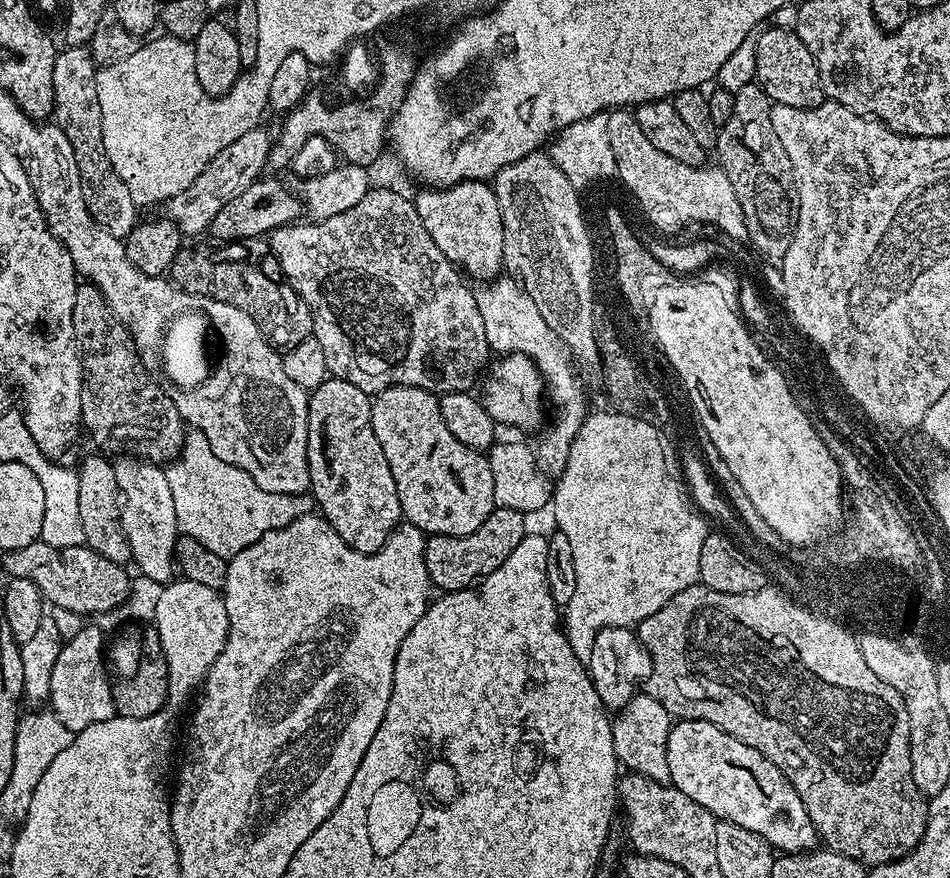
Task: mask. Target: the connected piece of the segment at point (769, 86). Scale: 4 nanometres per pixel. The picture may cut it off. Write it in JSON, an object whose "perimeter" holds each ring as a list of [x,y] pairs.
{"perimeter":[[[765,27],[756,42],[756,78],[755,83],[768,96],[773,104],[794,106],[795,108],[817,108],[825,103],[826,97],[820,79],[818,66],[814,66],[814,58],[810,58],[810,50],[802,43],[802,38],[791,27]]]}

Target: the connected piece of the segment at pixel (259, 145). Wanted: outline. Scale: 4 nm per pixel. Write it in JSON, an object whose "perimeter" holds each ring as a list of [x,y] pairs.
{"perimeter":[[[261,126],[242,134],[238,142],[230,142],[226,150],[219,152],[207,166],[198,174],[198,178],[182,194],[174,194],[166,201],[167,219],[180,227],[185,237],[196,236],[199,232],[207,233],[214,222],[214,216],[226,202],[234,202],[242,190],[249,188],[252,183],[265,175],[264,168],[269,167],[268,155],[272,152],[274,143],[273,133]]]}

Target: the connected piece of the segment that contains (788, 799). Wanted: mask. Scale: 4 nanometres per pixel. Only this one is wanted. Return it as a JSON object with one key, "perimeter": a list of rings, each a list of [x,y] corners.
{"perimeter":[[[677,719],[668,732],[666,762],[670,766],[668,780],[672,787],[682,790],[686,798],[694,798],[698,806],[706,806],[717,821],[734,822],[734,826],[742,826],[742,830],[758,834],[780,854],[807,852],[817,847],[814,822],[810,822],[810,814],[806,814],[806,806],[802,806],[802,798],[798,798],[786,774],[782,774],[782,770],[778,770],[770,758],[746,746],[746,742],[738,742],[738,738],[726,734],[726,730],[718,730],[718,726],[705,720]]]}

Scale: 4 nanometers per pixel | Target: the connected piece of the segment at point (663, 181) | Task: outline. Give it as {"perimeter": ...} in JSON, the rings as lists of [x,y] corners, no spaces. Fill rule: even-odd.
{"perimeter":[[[628,110],[609,111],[606,130],[610,133],[610,150],[614,150],[616,176],[621,185],[631,188],[640,197],[641,213],[652,216],[662,228],[676,228],[684,220],[701,220],[728,236],[729,241],[748,240],[748,227],[738,206],[738,196],[730,186],[730,178],[726,178],[719,166],[686,166],[686,162],[662,154],[662,150],[654,150],[646,134],[638,130],[635,115]]]}

